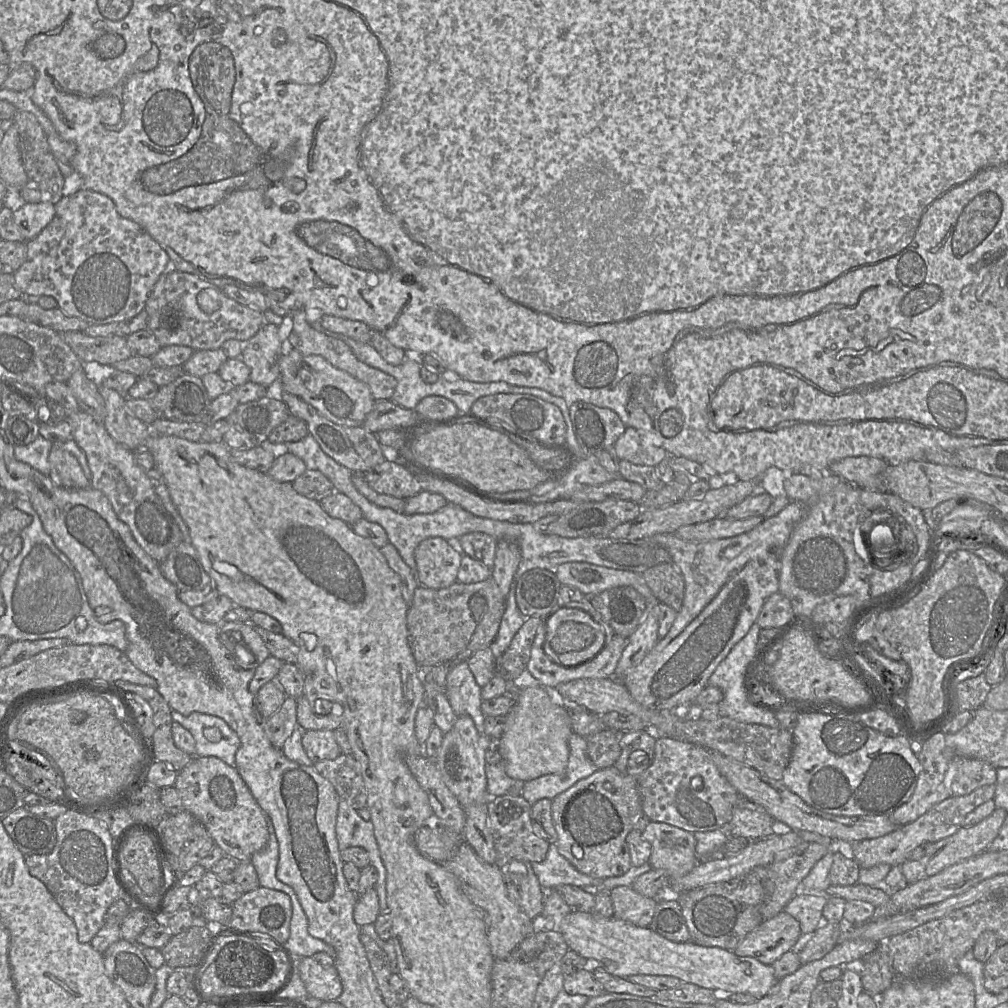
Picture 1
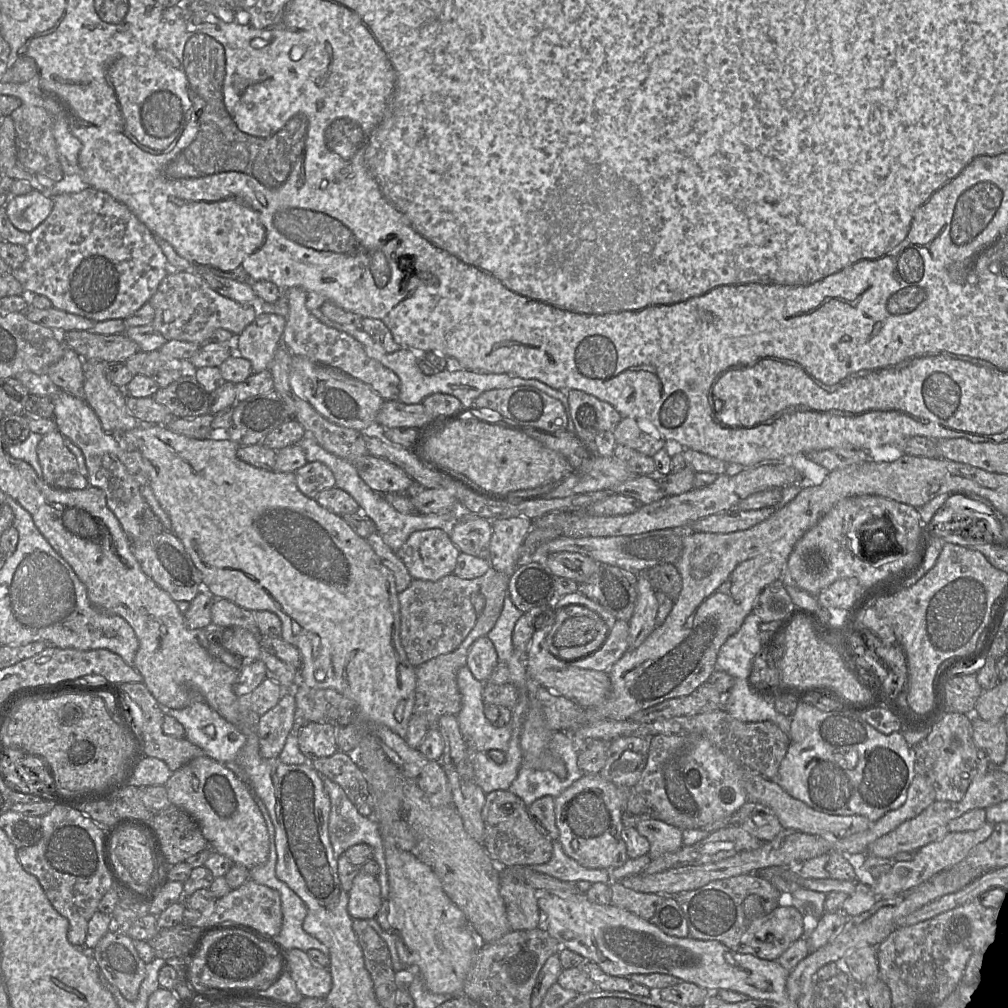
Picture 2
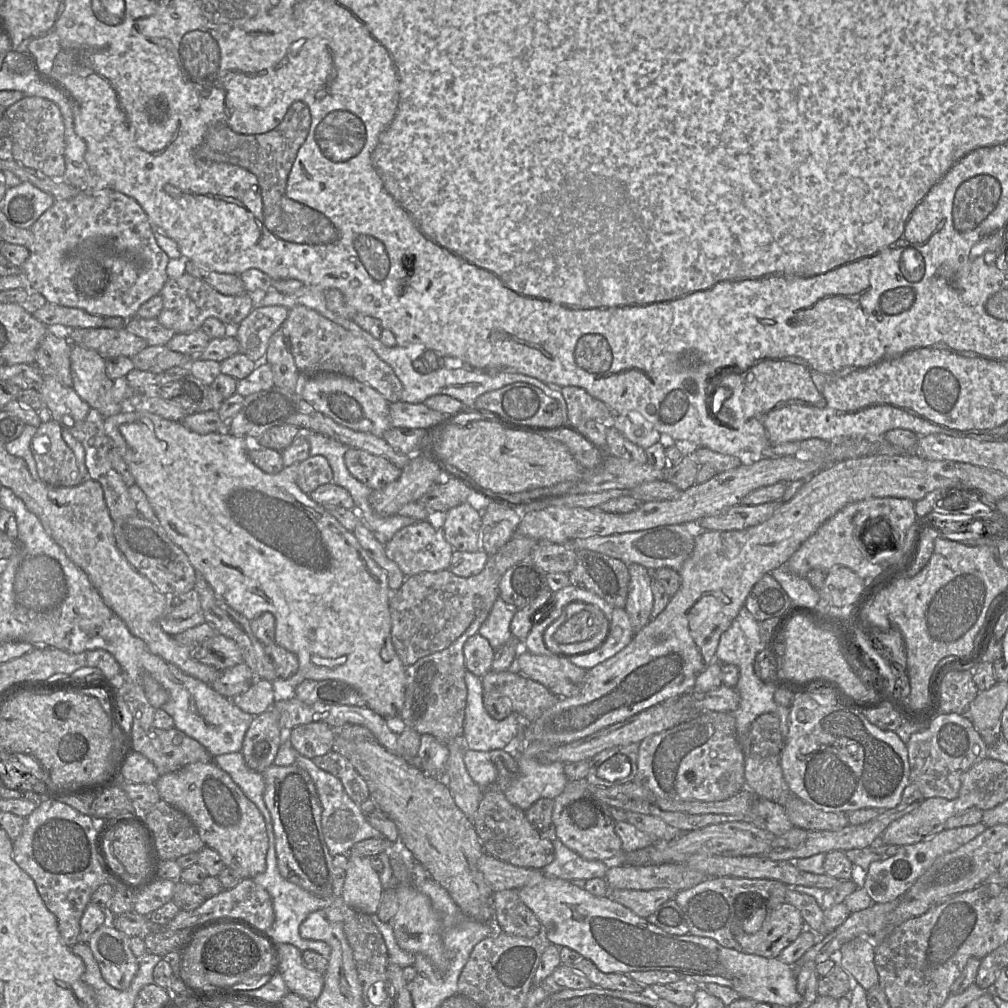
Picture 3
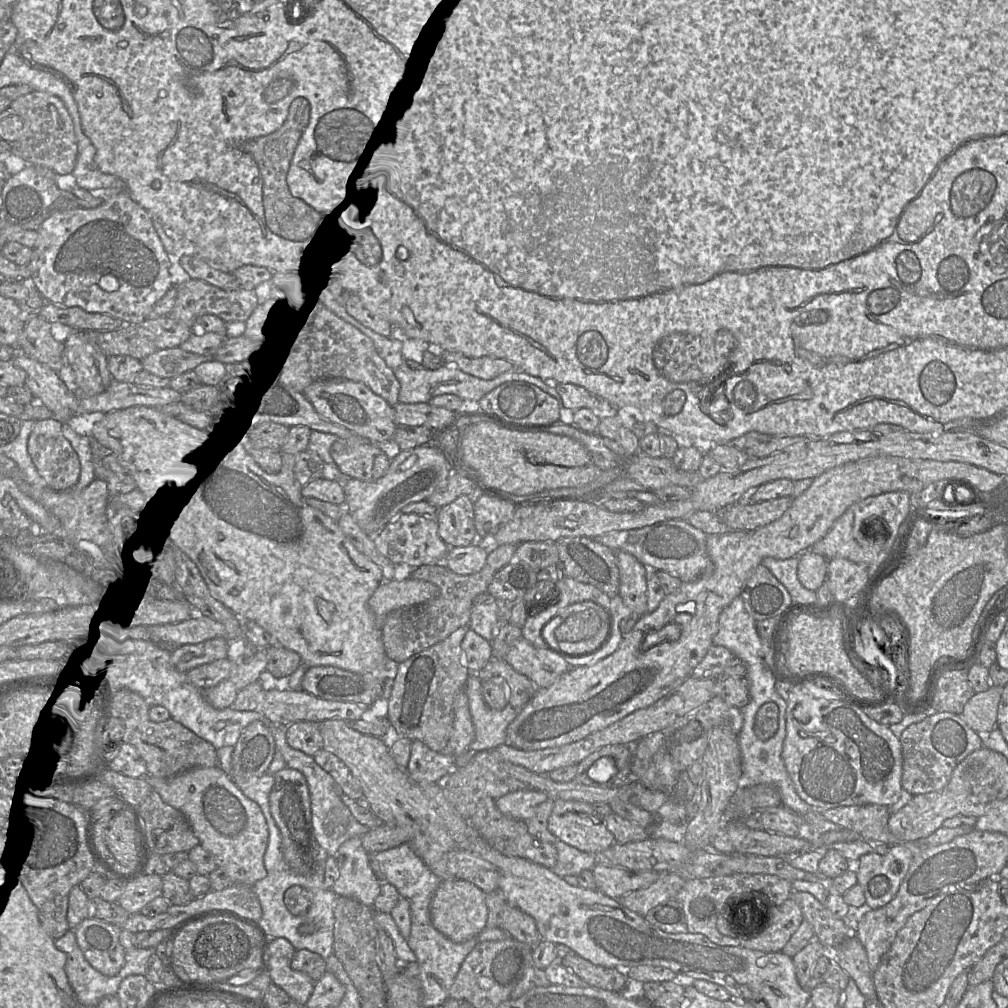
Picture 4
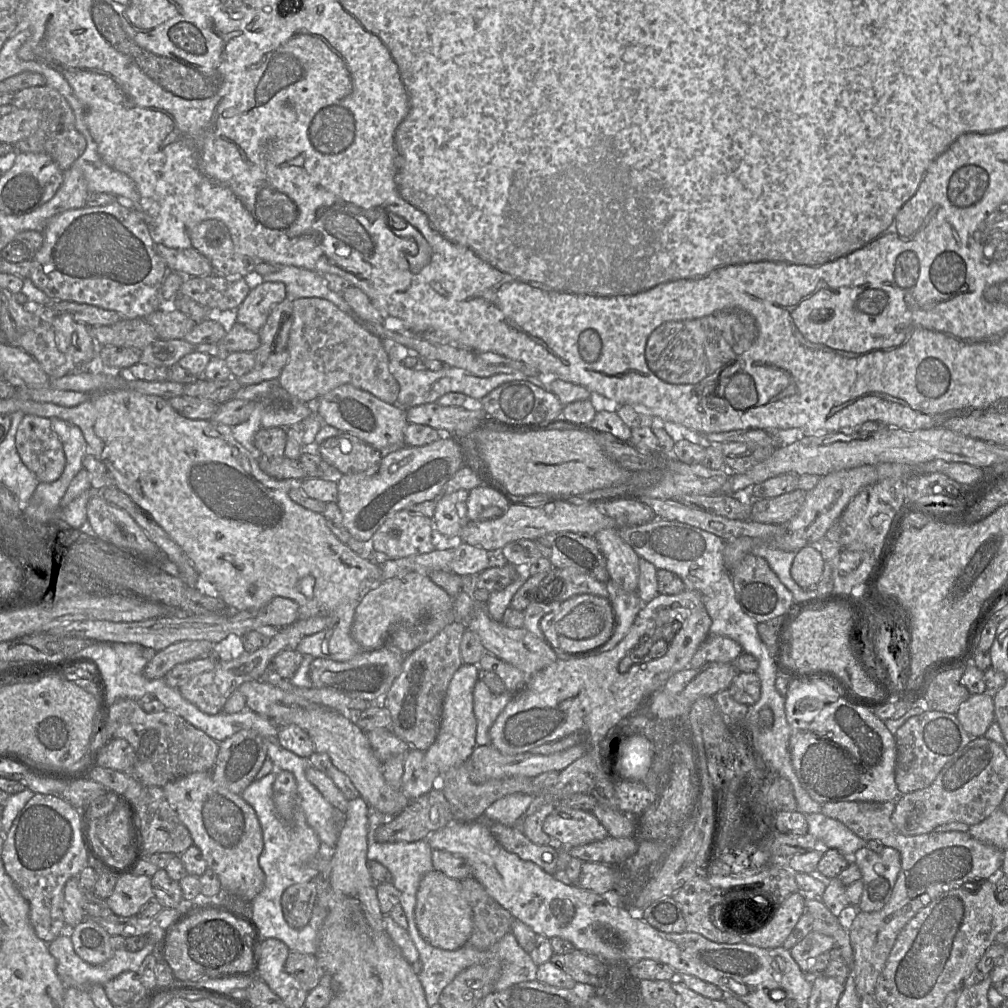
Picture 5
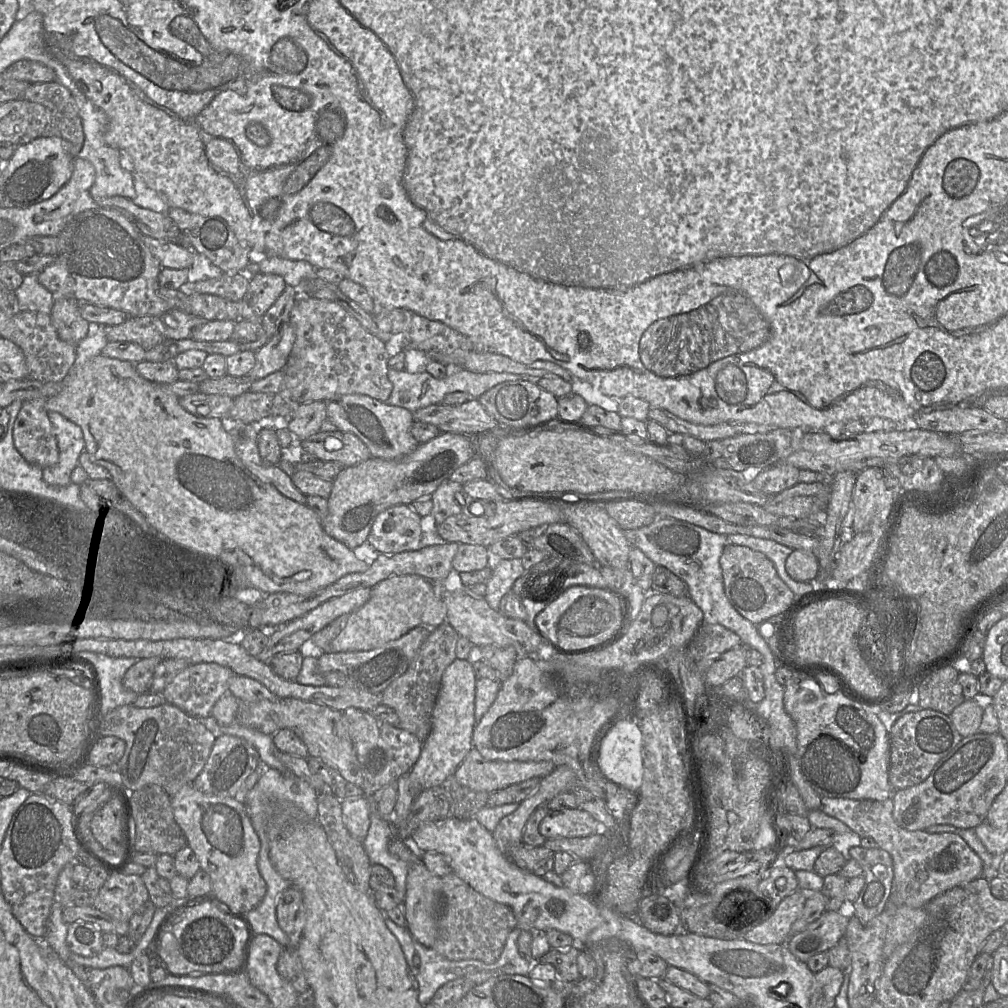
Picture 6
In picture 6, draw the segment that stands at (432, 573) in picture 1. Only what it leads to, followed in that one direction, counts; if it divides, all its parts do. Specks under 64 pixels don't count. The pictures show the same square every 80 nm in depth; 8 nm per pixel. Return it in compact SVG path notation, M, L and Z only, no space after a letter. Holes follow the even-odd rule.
M395 505L378 514L371 527L367 541L378 551L385 554L418 550L423 547L422 535L426 526L427 521L417 514L411 508L411 505Z

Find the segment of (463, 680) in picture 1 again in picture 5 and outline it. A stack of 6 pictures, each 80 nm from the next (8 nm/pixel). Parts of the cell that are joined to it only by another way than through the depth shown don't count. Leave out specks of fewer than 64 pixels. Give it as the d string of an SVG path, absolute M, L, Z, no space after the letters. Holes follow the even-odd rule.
M480 680L476 682L473 690L476 745L490 744L489 730L512 696L509 691L499 695L493 694L484 682Z

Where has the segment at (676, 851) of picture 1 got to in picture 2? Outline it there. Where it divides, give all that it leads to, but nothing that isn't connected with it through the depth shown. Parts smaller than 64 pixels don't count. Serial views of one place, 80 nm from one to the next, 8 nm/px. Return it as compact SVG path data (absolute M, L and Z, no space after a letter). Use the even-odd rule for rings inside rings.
M643 817L636 824L636 829L650 842L648 855L651 860L684 845L682 830L658 819Z

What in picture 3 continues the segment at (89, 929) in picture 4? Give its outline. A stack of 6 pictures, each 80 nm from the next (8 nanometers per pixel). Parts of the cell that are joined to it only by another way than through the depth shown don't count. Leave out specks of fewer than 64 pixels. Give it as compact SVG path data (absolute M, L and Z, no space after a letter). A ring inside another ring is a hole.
M109 921L108 924L99 927L92 934L87 944L93 953L104 980L118 990L129 989L139 969L138 958L130 948L130 937L114 928Z

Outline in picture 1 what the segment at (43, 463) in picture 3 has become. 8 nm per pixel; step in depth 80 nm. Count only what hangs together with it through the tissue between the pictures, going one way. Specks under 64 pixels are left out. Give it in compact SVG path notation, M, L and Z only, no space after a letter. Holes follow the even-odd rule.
M55 442L49 452L48 461L50 480L57 486L68 489L86 489L90 487L89 480L76 457L63 449L64 442Z

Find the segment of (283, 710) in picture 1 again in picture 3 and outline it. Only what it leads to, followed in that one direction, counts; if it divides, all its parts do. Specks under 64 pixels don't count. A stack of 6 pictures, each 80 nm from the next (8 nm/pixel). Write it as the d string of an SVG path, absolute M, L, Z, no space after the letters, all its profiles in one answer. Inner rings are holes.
M271 707L252 721L241 748L245 763L262 773L274 763L284 740L285 732L279 726L279 712Z

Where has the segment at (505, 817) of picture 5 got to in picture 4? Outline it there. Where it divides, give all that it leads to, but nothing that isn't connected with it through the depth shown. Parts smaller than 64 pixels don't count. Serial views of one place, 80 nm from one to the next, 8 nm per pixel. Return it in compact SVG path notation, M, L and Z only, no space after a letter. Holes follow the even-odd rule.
M517 790L495 800L497 808L514 819L526 820L535 808L548 799L548 796L538 790Z

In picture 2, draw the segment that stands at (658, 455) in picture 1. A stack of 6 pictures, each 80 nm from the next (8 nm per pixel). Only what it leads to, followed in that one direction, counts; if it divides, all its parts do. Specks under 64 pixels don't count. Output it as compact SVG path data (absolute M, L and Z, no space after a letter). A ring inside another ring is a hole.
M622 417L613 434L617 444L628 446L650 457L666 446L666 441L662 436L654 438L642 431L637 421L631 417Z

